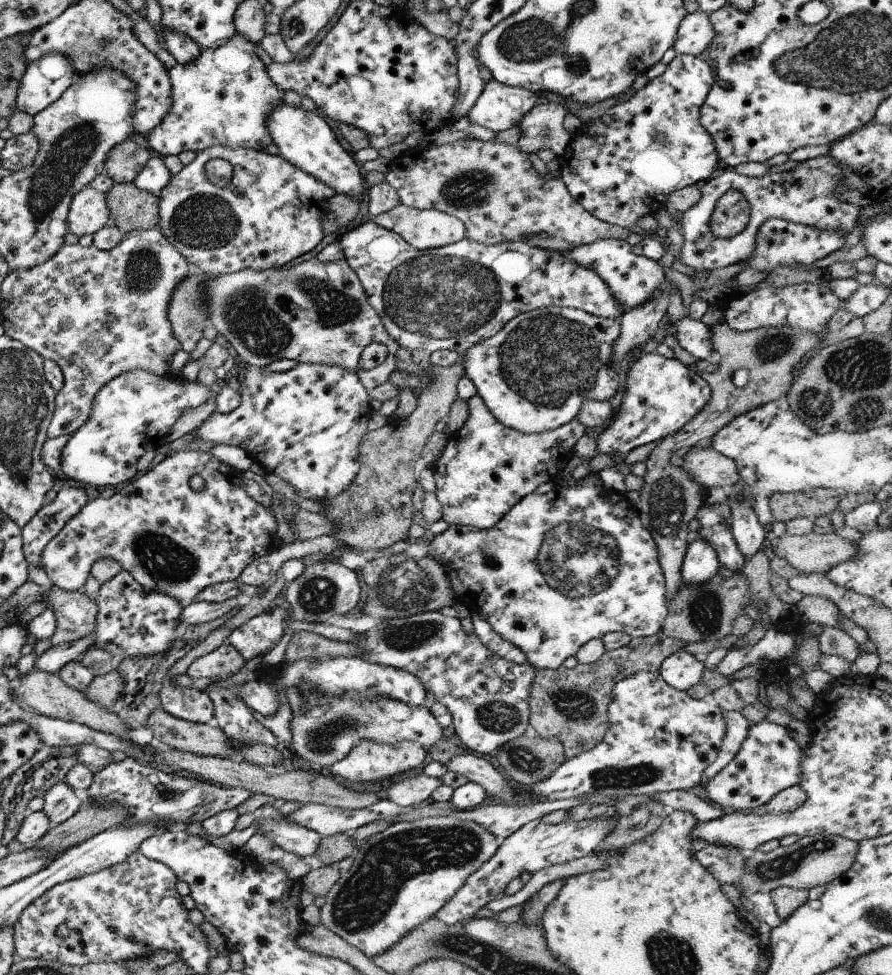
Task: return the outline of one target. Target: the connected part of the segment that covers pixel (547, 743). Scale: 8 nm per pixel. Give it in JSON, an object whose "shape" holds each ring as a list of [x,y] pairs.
{"shape":[[[521,735],[498,748],[496,760],[506,776],[519,784],[529,785],[549,778],[565,761],[559,739],[529,738]]]}

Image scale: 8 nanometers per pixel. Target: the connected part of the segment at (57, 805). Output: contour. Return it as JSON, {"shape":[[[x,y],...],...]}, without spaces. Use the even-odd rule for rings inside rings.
{"shape":[[[66,782],[54,784],[41,797],[43,799],[42,811],[48,818],[50,828],[55,828],[64,820],[71,818],[82,804]]]}

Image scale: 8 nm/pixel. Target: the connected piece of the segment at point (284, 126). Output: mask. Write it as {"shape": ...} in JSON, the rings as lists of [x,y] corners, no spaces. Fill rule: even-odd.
{"shape":[[[281,101],[275,108],[271,108],[269,116],[265,116],[265,126],[267,132],[277,146],[279,155],[281,155],[289,164],[299,168],[301,172],[313,176],[321,184],[333,188],[336,194],[349,196],[353,200],[361,201],[363,184],[359,168],[351,156],[343,150],[341,144],[337,142],[335,134],[325,122],[325,117],[307,112],[300,106],[288,106]]]}

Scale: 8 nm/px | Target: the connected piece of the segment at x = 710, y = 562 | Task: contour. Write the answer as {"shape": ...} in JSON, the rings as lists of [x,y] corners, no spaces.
{"shape":[[[698,534],[692,535],[683,557],[680,575],[683,584],[703,584],[713,579],[719,570],[715,550]]]}

